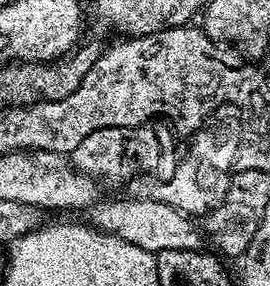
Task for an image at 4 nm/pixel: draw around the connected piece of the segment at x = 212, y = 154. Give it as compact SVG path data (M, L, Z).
M204 128L194 135L187 155L179 162L179 167L171 174L168 182L160 184L153 190L154 197L160 202L177 208L188 216L205 216L225 196L231 183L233 167L237 162L237 148L231 141L223 140L219 134L214 134L211 128Z

